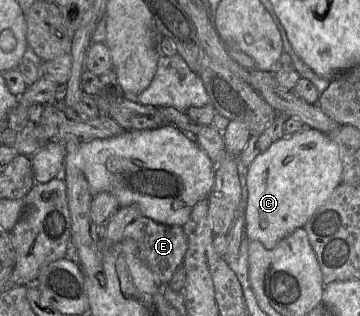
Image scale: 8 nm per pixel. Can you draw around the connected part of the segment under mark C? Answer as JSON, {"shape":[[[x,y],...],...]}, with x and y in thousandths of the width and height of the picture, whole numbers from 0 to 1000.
{"shape":[[[844,402],[756,453],[689,528],[681,744],[694,763],[722,763],[744,791],[764,785],[903,646],[950,576],[950,547],[939,459],[881,408]]]}

